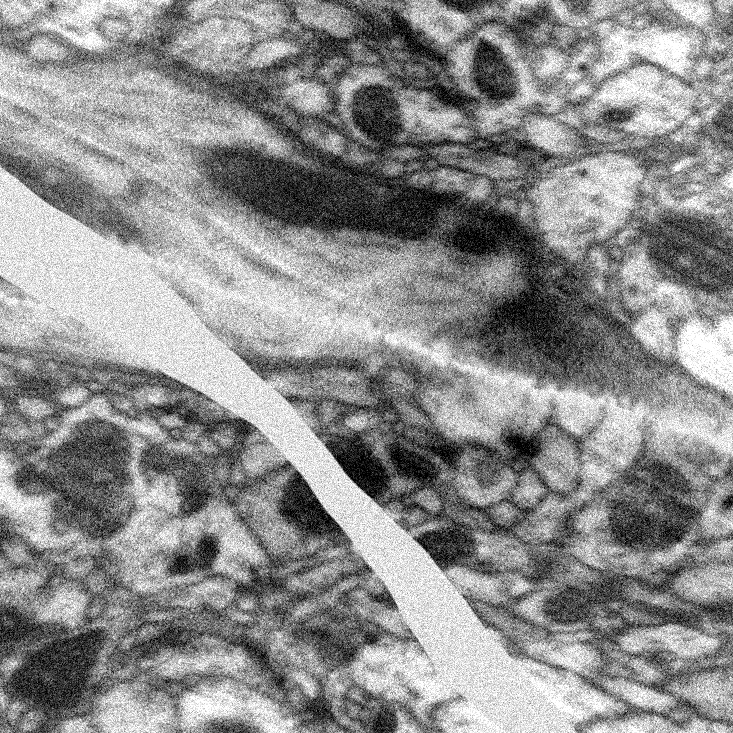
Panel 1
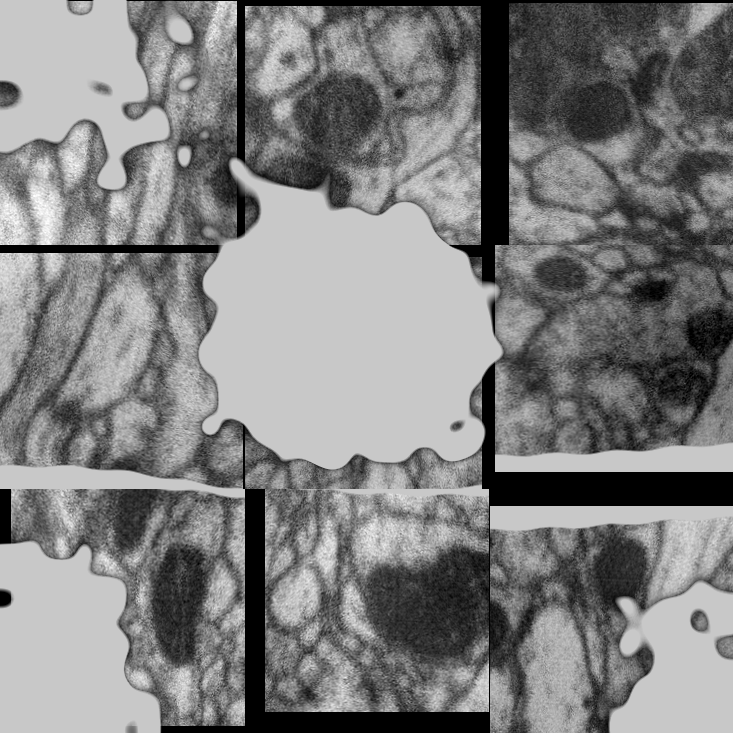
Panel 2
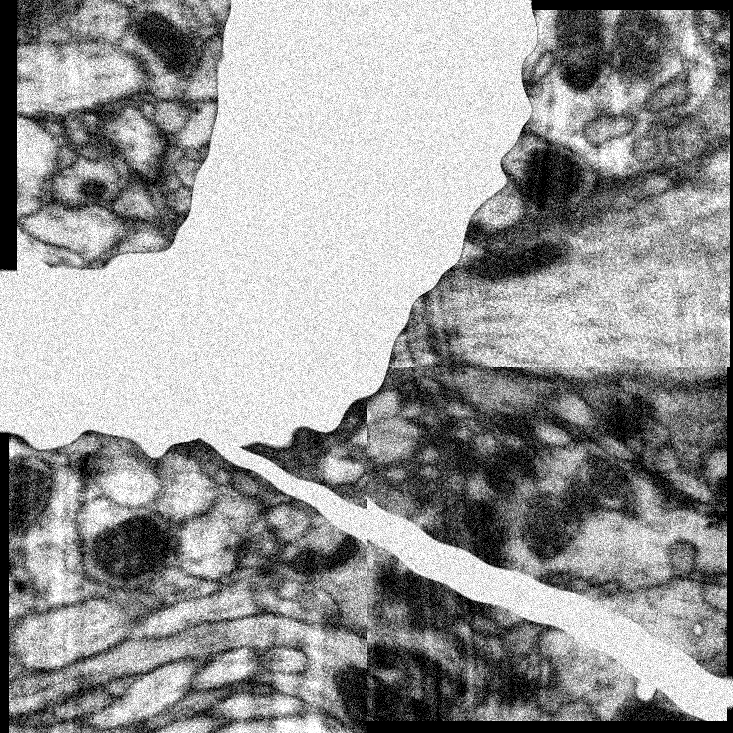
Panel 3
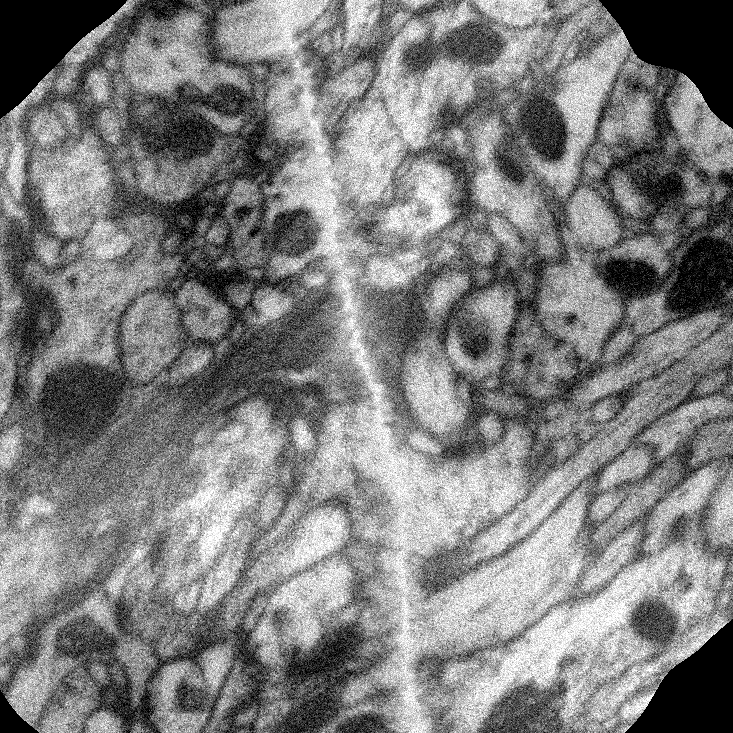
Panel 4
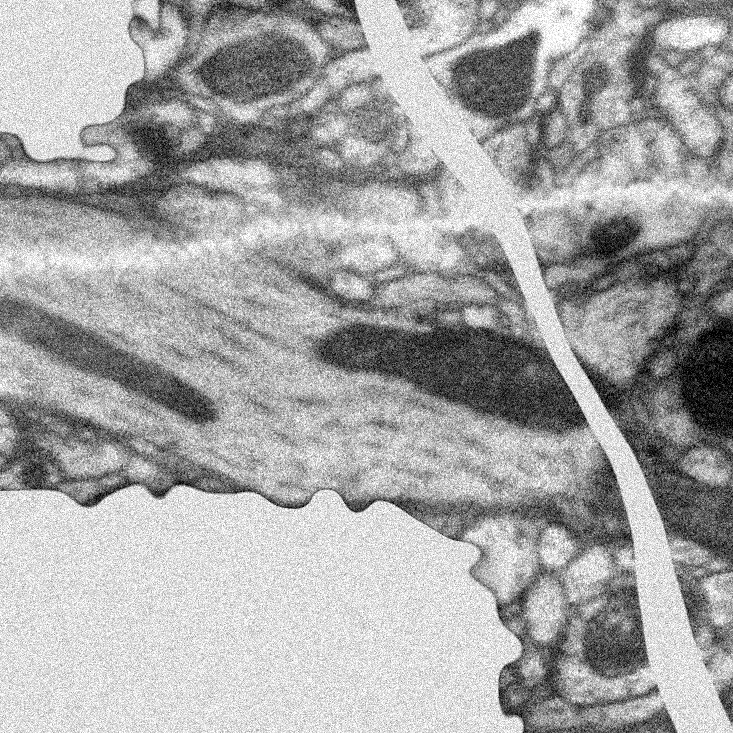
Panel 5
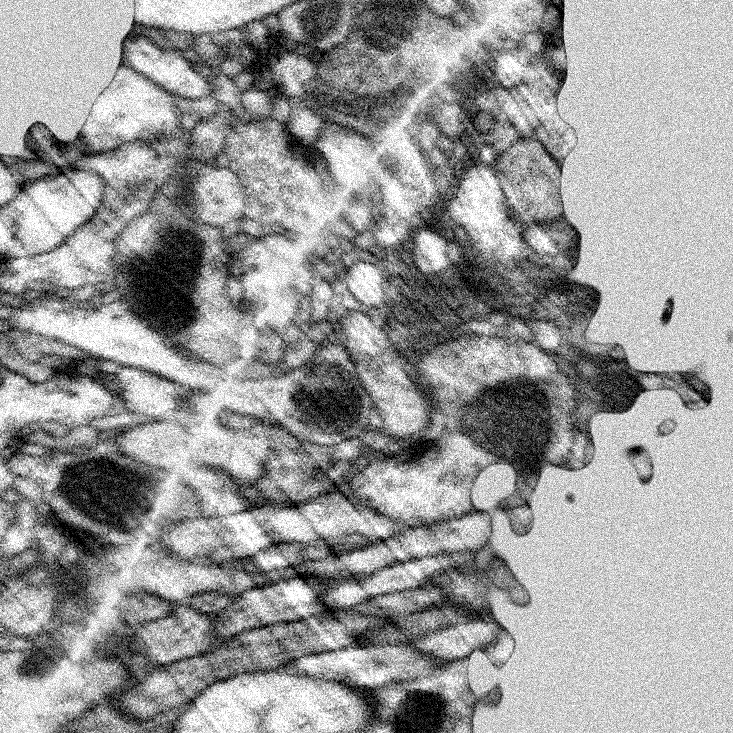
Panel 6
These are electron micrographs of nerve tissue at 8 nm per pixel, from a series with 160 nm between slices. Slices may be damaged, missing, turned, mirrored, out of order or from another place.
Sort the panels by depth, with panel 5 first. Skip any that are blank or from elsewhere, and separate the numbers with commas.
5, 1, 3, 4, 6, 2

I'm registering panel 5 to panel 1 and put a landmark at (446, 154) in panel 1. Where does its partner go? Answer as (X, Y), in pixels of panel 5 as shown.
(467, 302)

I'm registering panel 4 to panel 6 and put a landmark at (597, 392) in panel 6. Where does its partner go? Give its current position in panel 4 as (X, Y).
(276, 511)

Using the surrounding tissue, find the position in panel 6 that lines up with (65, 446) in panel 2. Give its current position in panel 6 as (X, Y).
(225, 612)

